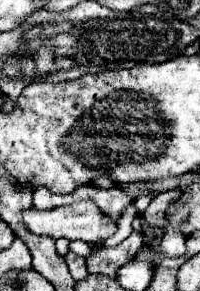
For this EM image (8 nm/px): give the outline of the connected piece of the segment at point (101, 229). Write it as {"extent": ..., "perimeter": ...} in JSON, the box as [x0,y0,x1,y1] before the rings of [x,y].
{"extent":[21,199,117,245],"perimeter":[[[85,199],[85,201],[77,201],[77,203],[71,203],[71,205],[63,205],[63,207],[57,207],[57,209],[49,209],[49,211],[39,211],[39,209],[25,209],[21,211],[21,219],[23,219],[23,225],[35,233],[35,235],[47,235],[47,237],[53,237],[53,239],[59,239],[59,237],[67,237],[69,241],[73,239],[81,239],[89,245],[95,245],[97,241],[101,239],[107,239],[111,237],[115,231],[117,231],[117,223],[113,219],[109,219],[109,215],[105,215],[97,203],[93,203],[91,199]]]}

